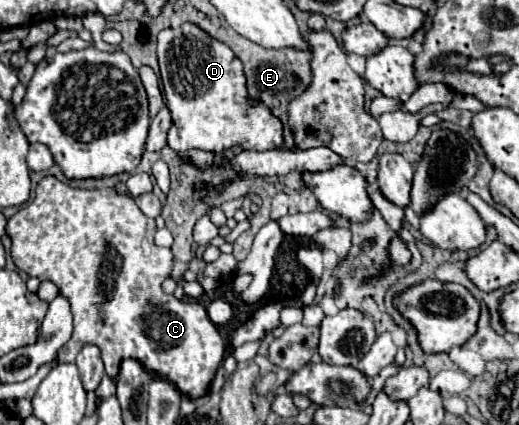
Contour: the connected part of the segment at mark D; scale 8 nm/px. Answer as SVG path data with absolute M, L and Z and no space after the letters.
M186 22L180 28L162 30L158 36L158 62L164 84L164 94L168 108L172 112L172 128L168 132L168 146L175 152L185 152L190 148L202 148L206 152L222 152L230 146L242 146L246 150L270 150L282 144L282 124L264 104L252 104L248 100L246 78L242 72L242 62L234 52L202 32L198 26Z

